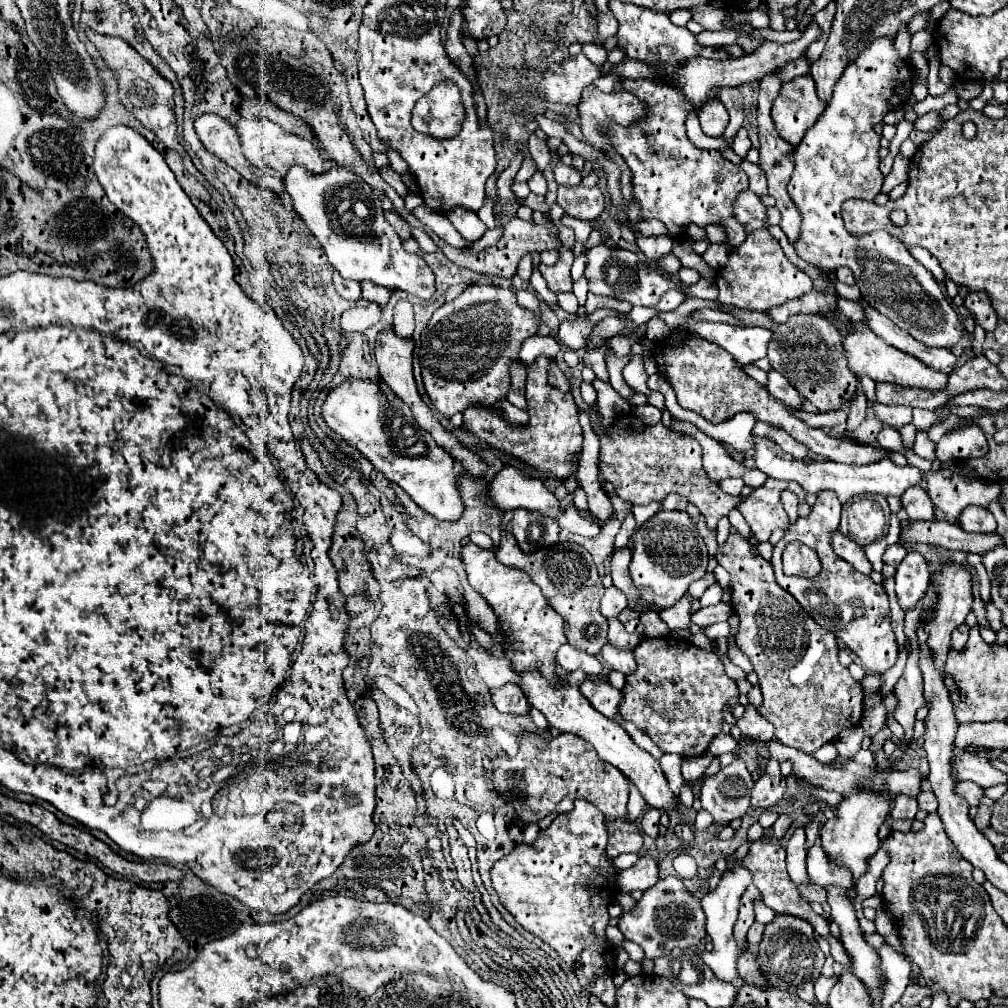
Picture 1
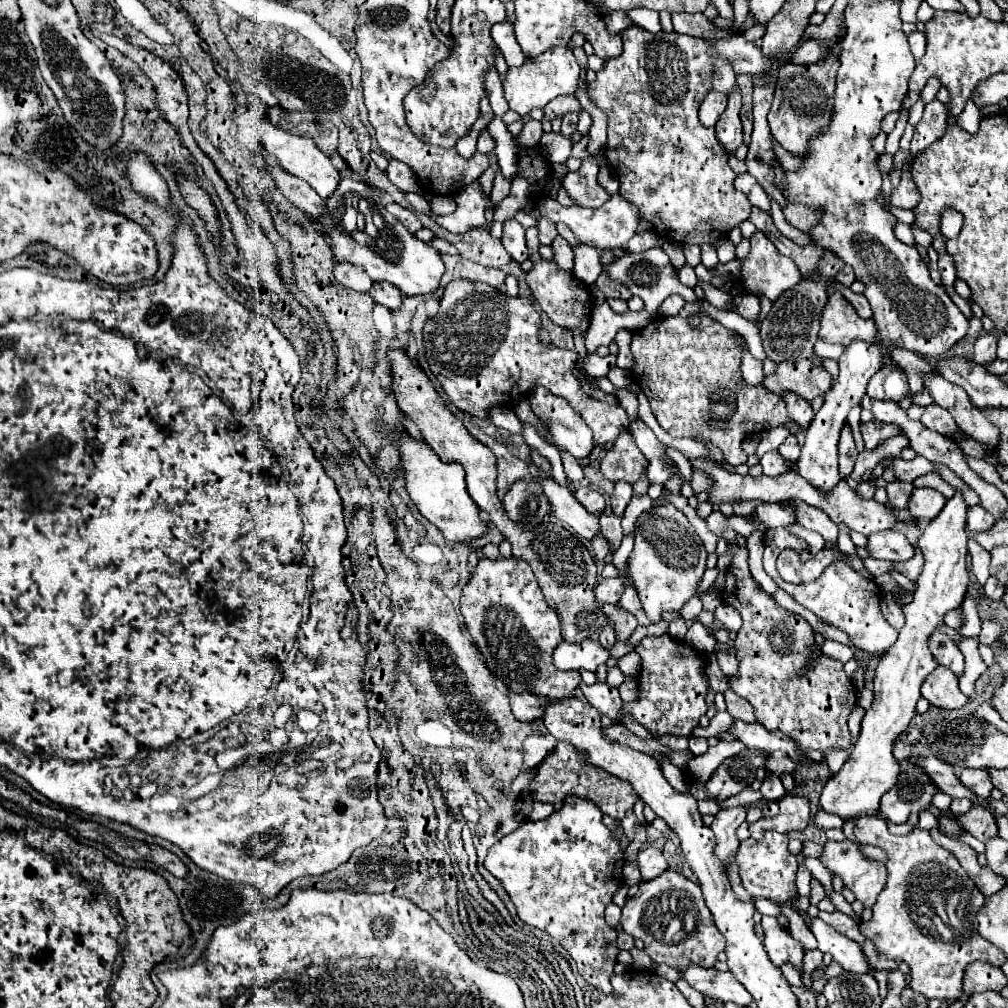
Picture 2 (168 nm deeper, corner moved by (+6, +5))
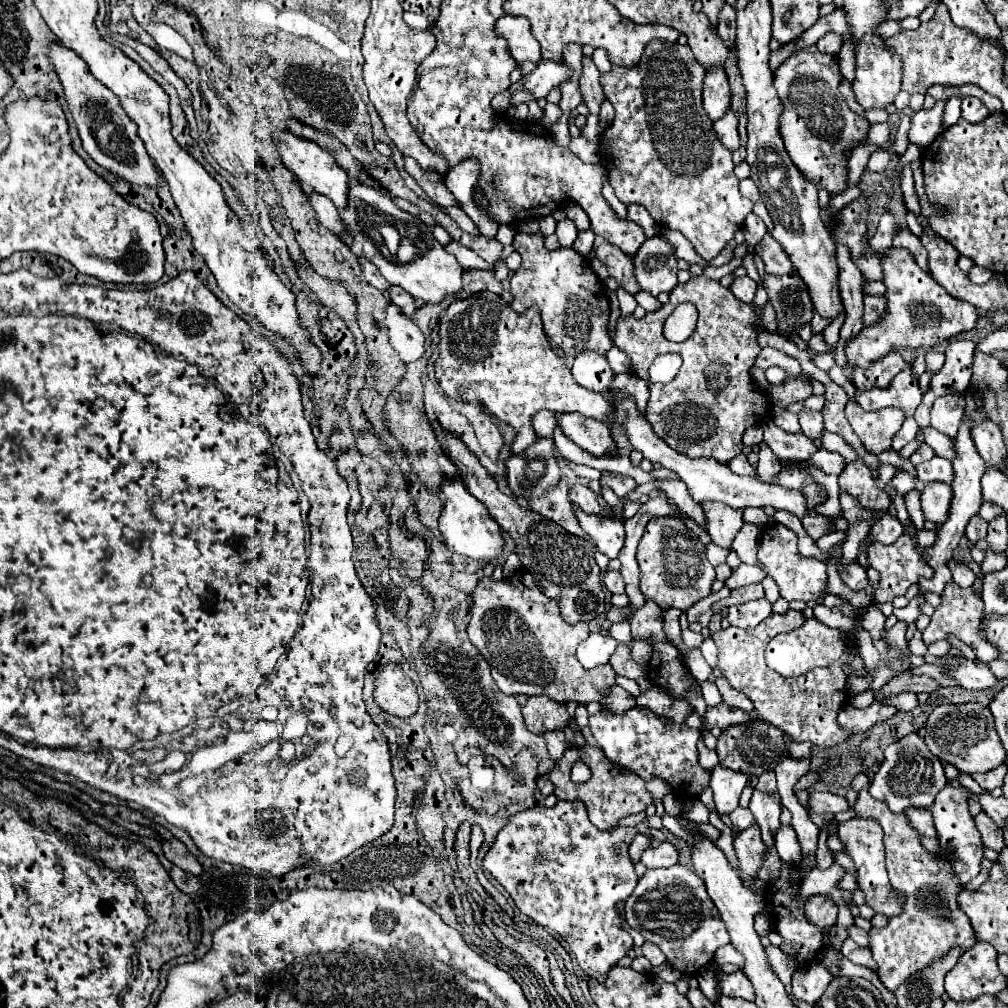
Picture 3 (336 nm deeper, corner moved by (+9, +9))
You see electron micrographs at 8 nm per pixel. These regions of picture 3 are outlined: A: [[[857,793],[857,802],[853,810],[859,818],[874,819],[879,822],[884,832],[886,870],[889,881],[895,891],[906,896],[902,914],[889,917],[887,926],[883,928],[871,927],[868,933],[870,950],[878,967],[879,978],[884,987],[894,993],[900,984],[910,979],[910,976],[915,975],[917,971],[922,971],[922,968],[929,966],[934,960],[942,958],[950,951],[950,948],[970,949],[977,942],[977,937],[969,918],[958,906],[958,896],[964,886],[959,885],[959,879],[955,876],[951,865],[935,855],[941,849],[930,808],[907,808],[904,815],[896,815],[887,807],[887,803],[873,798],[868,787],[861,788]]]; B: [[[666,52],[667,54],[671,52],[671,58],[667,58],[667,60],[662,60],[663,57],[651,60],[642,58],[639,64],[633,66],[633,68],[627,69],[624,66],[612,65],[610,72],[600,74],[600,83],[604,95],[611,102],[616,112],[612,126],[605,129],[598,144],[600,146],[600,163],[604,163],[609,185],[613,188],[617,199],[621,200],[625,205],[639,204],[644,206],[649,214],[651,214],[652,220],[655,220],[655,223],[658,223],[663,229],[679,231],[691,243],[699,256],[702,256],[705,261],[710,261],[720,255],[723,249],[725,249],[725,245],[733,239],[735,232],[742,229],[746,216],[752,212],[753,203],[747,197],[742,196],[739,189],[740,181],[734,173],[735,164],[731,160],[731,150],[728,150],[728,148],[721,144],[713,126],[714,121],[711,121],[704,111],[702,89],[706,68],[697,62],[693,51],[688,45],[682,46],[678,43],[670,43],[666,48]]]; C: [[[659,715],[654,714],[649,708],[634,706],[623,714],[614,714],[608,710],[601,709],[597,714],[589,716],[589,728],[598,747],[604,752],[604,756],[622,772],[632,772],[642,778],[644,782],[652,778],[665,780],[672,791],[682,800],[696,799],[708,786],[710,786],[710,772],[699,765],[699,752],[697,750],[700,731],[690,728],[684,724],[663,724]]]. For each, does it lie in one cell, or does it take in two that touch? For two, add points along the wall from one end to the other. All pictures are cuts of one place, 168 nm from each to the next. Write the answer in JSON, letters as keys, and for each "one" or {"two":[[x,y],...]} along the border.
{"A":{"two":[[904,814],[908,824],[916,832],[918,841],[934,854]]},"B":"one","C":"one"}

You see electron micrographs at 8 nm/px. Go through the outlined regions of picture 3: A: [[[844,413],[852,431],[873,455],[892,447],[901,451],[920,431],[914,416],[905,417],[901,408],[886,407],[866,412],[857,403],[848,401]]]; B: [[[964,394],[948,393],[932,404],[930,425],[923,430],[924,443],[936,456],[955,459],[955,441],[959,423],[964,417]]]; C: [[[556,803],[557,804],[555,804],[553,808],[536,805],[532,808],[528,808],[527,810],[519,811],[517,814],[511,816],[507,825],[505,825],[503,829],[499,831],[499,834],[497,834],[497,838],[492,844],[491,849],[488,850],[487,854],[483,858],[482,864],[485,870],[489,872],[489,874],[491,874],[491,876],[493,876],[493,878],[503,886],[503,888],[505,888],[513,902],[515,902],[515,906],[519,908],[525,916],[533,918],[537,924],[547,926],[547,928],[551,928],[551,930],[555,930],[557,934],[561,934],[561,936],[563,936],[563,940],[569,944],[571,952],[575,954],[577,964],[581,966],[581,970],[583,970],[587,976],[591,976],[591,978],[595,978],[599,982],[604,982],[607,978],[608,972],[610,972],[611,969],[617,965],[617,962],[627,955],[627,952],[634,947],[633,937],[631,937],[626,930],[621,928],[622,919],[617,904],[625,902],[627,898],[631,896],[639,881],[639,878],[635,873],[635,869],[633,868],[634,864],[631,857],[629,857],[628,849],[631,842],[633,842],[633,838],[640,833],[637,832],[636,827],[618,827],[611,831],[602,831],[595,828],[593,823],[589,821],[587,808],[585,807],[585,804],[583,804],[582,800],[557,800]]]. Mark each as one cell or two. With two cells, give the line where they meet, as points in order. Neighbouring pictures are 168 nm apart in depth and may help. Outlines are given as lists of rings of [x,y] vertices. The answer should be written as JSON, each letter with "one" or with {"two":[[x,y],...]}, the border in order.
{"A":{"two":[[906,417],[892,439],[893,446]]},"B":{"two":[[930,426],[942,432],[953,439]]},"C":"one"}

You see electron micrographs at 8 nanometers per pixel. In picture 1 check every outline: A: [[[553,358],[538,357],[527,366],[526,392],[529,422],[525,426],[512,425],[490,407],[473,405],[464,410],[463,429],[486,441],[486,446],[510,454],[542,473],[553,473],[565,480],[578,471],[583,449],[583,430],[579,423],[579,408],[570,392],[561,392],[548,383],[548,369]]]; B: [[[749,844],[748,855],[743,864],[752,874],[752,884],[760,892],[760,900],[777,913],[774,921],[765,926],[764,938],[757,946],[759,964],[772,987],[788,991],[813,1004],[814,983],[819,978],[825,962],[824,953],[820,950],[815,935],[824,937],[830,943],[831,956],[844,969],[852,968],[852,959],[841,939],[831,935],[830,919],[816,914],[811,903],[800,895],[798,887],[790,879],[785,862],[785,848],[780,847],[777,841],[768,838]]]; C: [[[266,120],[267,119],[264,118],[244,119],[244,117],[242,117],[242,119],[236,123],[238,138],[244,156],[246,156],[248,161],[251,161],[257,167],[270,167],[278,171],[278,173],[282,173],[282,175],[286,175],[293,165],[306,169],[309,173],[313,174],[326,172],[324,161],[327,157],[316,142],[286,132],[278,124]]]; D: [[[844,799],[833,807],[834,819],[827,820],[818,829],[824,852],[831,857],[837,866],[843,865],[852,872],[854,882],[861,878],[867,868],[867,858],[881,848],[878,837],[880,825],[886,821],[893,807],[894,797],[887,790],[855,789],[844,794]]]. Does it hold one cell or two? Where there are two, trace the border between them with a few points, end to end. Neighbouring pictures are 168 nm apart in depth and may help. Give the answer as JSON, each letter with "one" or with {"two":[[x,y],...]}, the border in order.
{"A":"one","B":{"two":[[777,914],[788,913],[805,920],[815,934]]},"C":"one","D":"one"}

